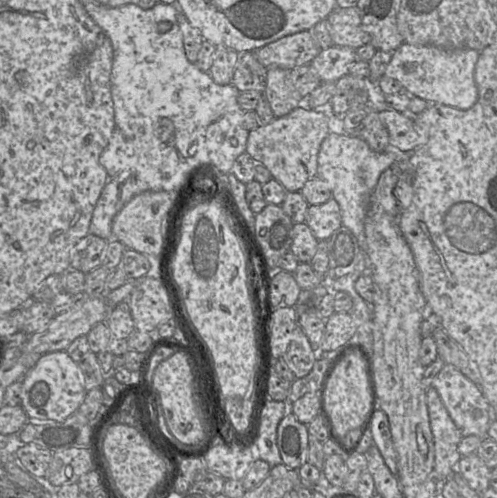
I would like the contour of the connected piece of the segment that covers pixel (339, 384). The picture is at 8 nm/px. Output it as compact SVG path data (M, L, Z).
M358 352L349 353L334 369L324 393L324 408L330 417L334 432L343 440L363 430L371 416L374 394L369 378L369 366Z

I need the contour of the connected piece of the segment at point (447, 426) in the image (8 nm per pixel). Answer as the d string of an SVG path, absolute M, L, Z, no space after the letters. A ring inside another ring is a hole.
M433 387L426 389L426 402L435 447L434 479L444 482L461 459L458 447L463 436Z

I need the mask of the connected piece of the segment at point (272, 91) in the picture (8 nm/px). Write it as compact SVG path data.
M277 67L267 70L263 98L269 103L275 118L284 117L305 103L291 83L289 71Z

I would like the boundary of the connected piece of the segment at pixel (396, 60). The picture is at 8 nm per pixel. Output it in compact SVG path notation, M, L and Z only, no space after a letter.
M403 43L393 52L384 76L399 81L404 92L410 96L429 103L467 110L478 100L474 71L479 54L480 52L474 49L442 49Z

